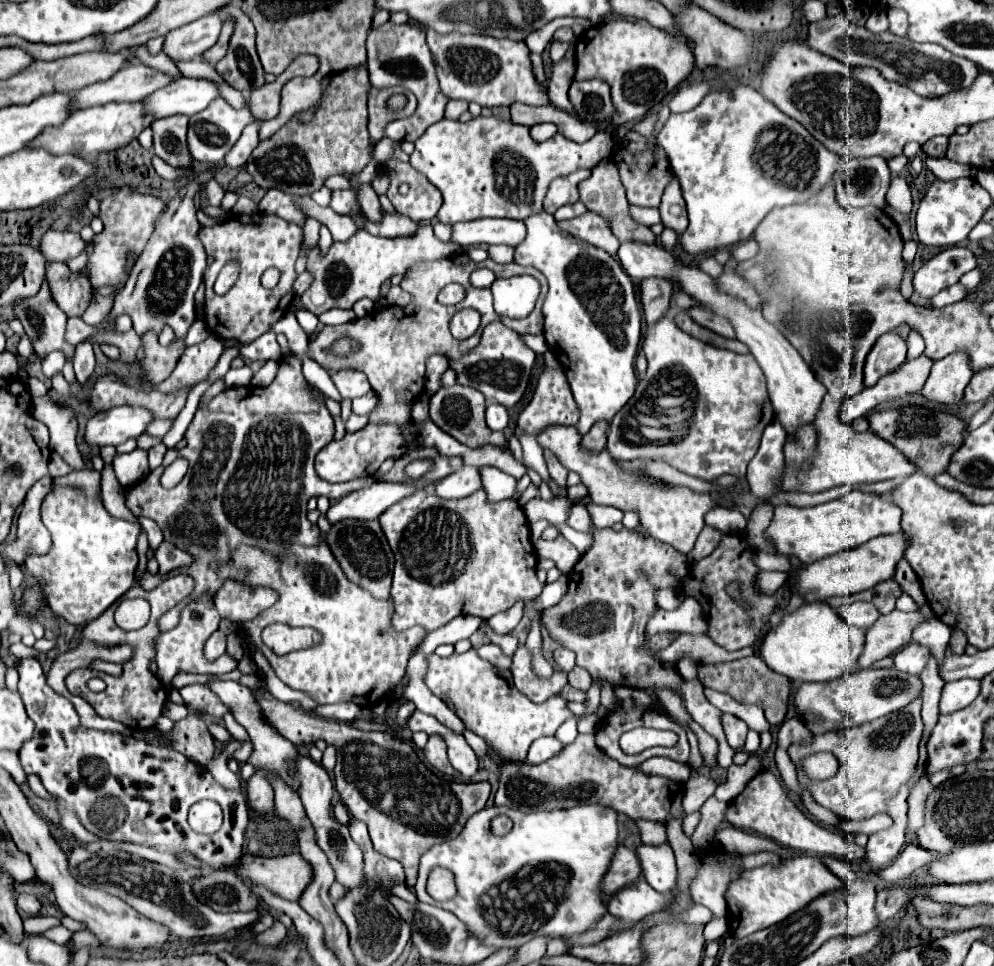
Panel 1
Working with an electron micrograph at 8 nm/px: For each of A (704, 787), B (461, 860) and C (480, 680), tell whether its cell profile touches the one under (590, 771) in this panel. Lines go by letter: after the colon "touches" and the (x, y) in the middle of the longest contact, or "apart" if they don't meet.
A: touches (682, 798)
B: touches (558, 808)
C: touches (511, 762)

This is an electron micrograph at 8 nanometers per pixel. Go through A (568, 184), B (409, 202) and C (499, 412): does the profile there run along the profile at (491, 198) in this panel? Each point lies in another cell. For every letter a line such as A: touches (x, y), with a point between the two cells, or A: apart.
A: touches (558, 177)
B: touches (431, 183)
C: apart

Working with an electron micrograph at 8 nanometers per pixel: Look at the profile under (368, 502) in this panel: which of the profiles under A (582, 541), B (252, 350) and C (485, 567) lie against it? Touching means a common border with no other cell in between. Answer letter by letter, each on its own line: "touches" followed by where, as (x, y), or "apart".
A: apart
B: apart
C: touches (398, 501)

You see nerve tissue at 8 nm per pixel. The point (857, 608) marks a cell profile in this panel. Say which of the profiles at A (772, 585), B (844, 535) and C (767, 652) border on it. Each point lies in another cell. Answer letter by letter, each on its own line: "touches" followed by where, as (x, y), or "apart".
A: apart
B: apart
C: touches (847, 622)

